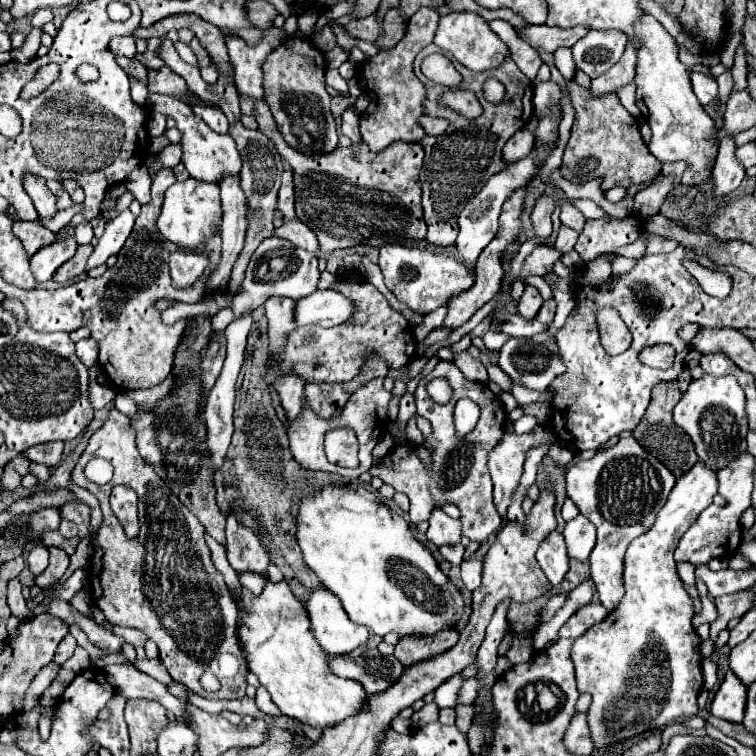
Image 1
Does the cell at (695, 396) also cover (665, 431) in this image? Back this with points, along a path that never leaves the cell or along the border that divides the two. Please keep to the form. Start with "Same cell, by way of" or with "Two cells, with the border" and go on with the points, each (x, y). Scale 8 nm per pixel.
Two cells, with the border (681, 395), (673, 410), (675, 426), (684, 429), (692, 438), (699, 460)

